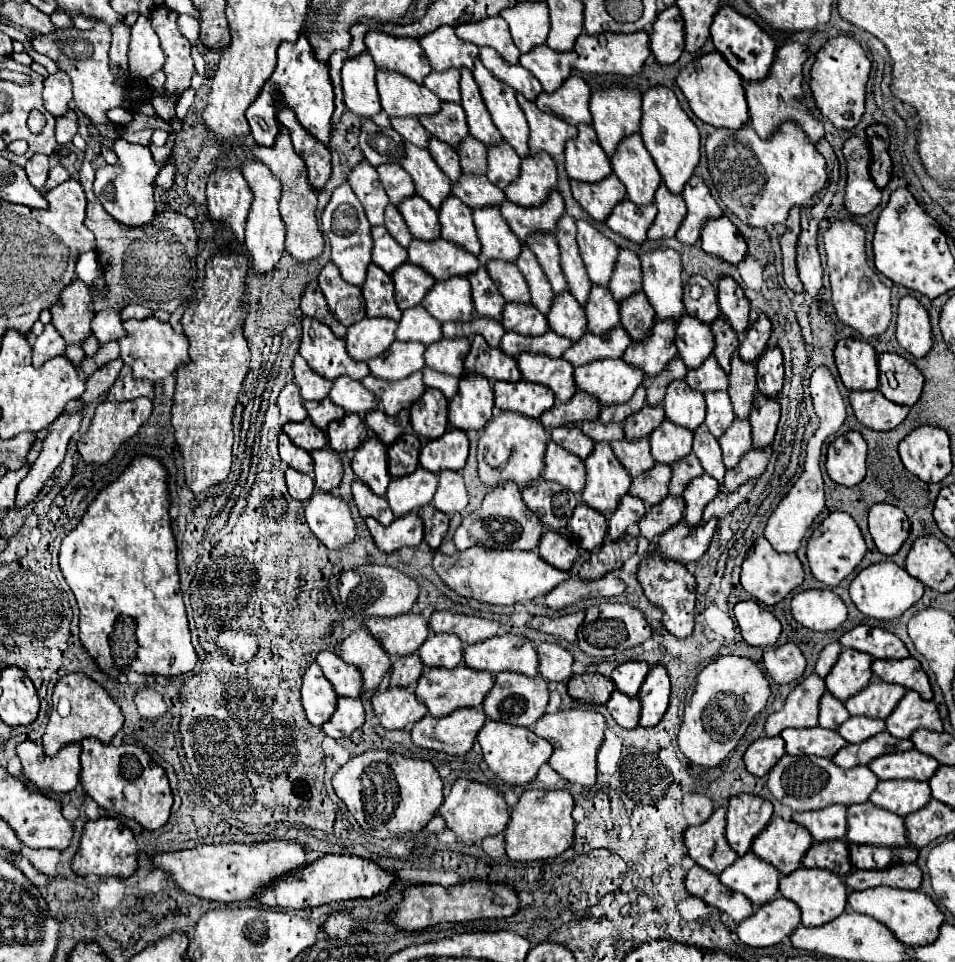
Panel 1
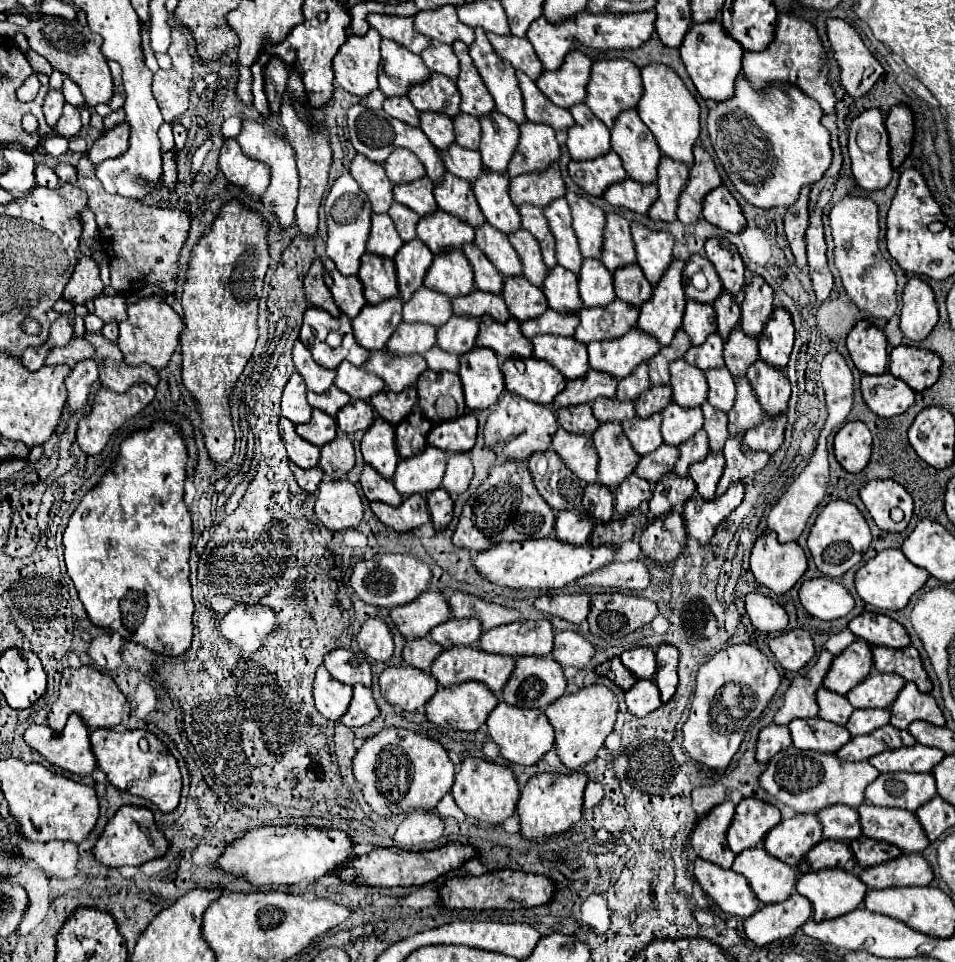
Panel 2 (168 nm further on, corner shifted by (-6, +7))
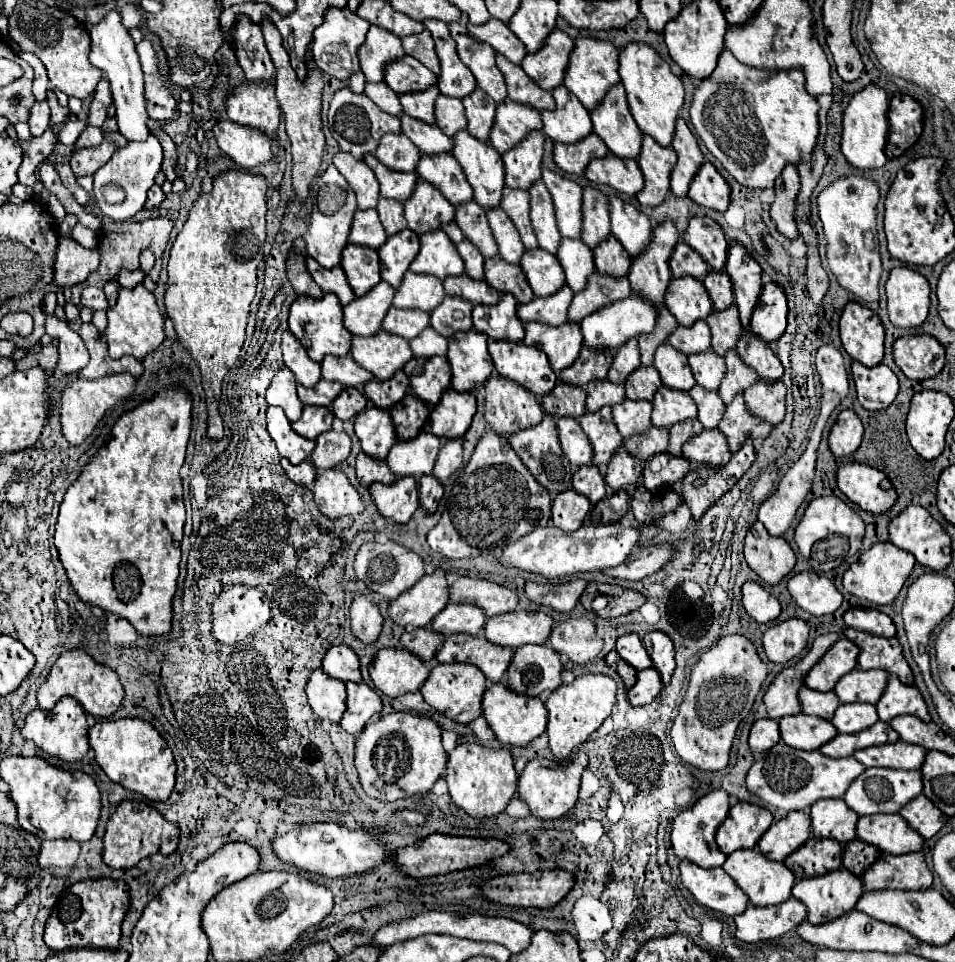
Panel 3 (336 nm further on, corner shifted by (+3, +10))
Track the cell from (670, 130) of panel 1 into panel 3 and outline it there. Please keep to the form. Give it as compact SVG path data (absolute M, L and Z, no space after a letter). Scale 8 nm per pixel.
M628 45L620 51L620 77L628 95L628 105L644 135L650 135L658 145L670 147L676 133L676 121L684 105L682 81L670 71L670 67L648 45Z

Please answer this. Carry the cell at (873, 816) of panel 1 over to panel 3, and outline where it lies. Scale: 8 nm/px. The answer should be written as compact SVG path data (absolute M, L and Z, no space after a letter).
M864 815L856 825L858 839L878 847L890 855L904 855L912 851L920 851L924 845L924 837L918 835L910 825L902 819L902 815Z

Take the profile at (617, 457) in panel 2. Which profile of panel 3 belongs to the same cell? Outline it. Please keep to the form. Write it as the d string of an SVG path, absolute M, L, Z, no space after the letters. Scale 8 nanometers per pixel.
M604 407L596 413L582 415L580 425L582 425L584 433L588 435L588 439L592 443L592 449L594 449L592 465L608 465L610 459L614 457L614 453L624 443L622 435L618 433L618 427L612 419L610 407Z

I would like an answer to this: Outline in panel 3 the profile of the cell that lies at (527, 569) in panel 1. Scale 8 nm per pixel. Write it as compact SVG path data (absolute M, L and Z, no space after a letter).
M588 523L574 533L564 533L558 527L538 527L534 529L534 533L528 533L526 537L520 537L516 543L506 545L498 555L498 561L504 567L522 569L528 573L542 575L546 579L566 577L584 571L602 571L620 565L638 543L638 535L640 535L638 529L626 527L622 523L610 525Z

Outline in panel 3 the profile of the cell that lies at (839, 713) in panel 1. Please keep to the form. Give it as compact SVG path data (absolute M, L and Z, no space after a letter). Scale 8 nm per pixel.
M802 687L800 689L800 703L802 703L802 713L806 715L816 715L816 717L822 717L822 719L832 719L840 701L836 697L834 691L814 691L814 689L808 689L808 687Z

